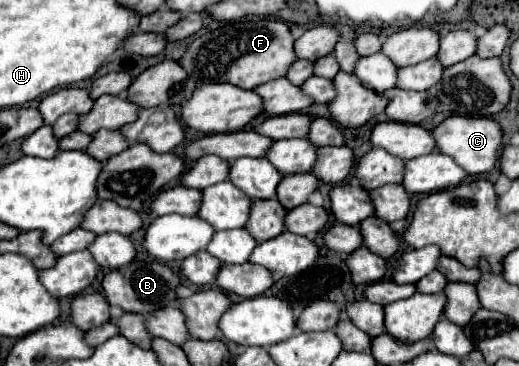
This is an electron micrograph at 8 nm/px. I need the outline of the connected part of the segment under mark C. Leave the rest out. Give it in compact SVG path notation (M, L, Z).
M449 116L437 128L431 130L435 138L435 150L447 154L459 164L467 174L483 174L489 172L499 160L499 144L501 144L501 128L491 118L467 118L467 116Z

